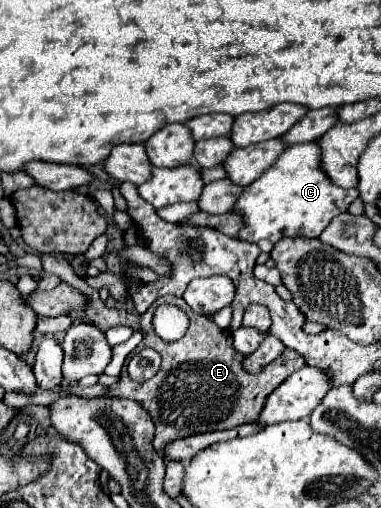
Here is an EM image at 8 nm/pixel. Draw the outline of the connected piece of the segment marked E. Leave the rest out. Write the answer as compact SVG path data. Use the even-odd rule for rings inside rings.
M42 255L42 263L44 263L46 273L58 275L62 281L66 281L68 285L72 285L78 291L84 291L84 295L90 297L88 309L70 313L72 319L86 317L94 325L98 325L100 329L106 329L106 331L110 327L116 327L116 325L130 325L132 329L142 329L146 333L146 337L136 347L136 351L142 351L144 347L152 347L162 355L160 371L150 381L136 383L128 377L128 371L122 369L120 381L116 385L112 385L110 391L108 391L110 397L136 399L144 405L144 409L148 409L148 413L152 415L152 421L156 425L154 445L156 445L156 451L160 451L160 453L172 441L178 441L178 439L184 439L184 437L190 437L190 435L196 435L196 433L232 429L236 425L256 421L260 417L262 409L264 409L268 395L288 375L292 375L292 371L298 371L306 365L306 361L304 361L304 357L300 357L300 353L296 353L294 349L284 349L284 353L276 361L272 361L272 365L264 367L264 373L260 373L258 377L248 377L248 373L244 373L244 369L240 369L240 361L242 361L244 355L238 353L232 347L232 337L228 335L228 331L218 329L212 319L192 313L192 309L188 309L183 298L174 295L161 297L150 306L144 315L134 315L134 313L128 313L124 309L106 307L100 301L98 291L86 289L88 287L86 281L72 271L70 263L64 257ZM163 302L177 305L190 319L190 327L186 329L184 337L178 339L178 341L172 341L172 343L160 339L154 331L154 325L152 325L152 317L154 317L157 307Z

